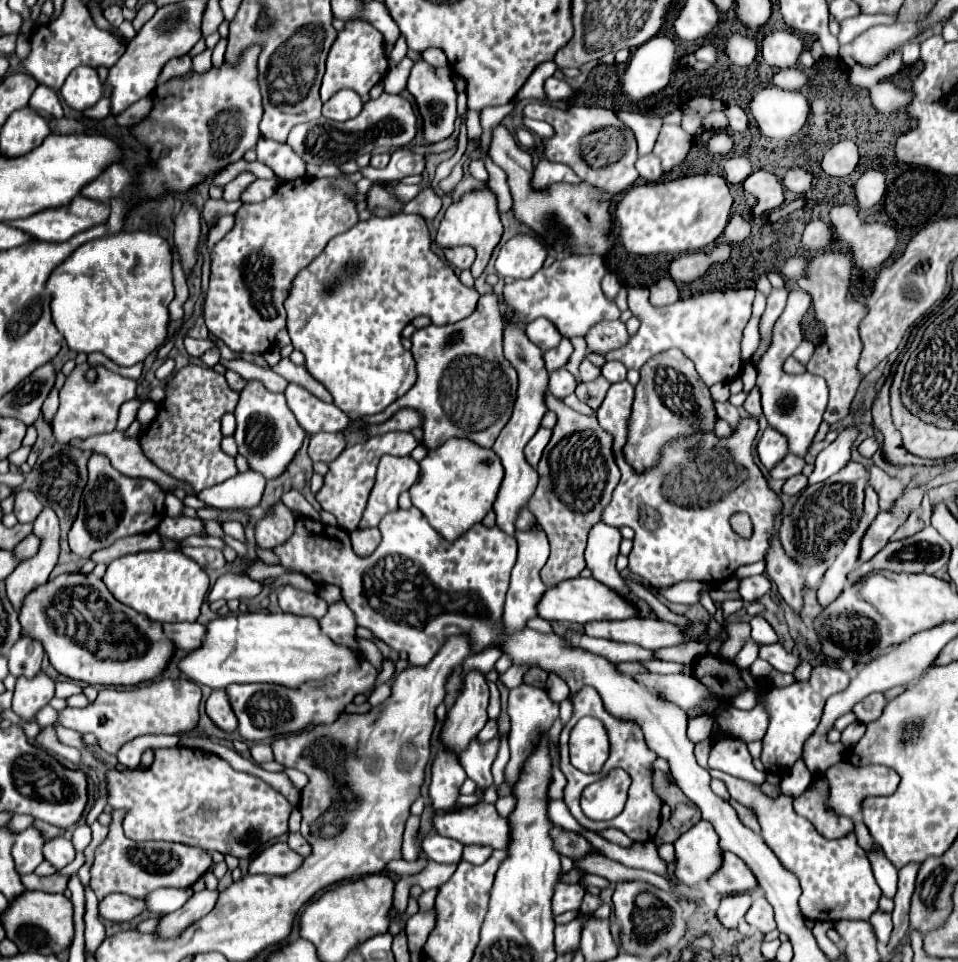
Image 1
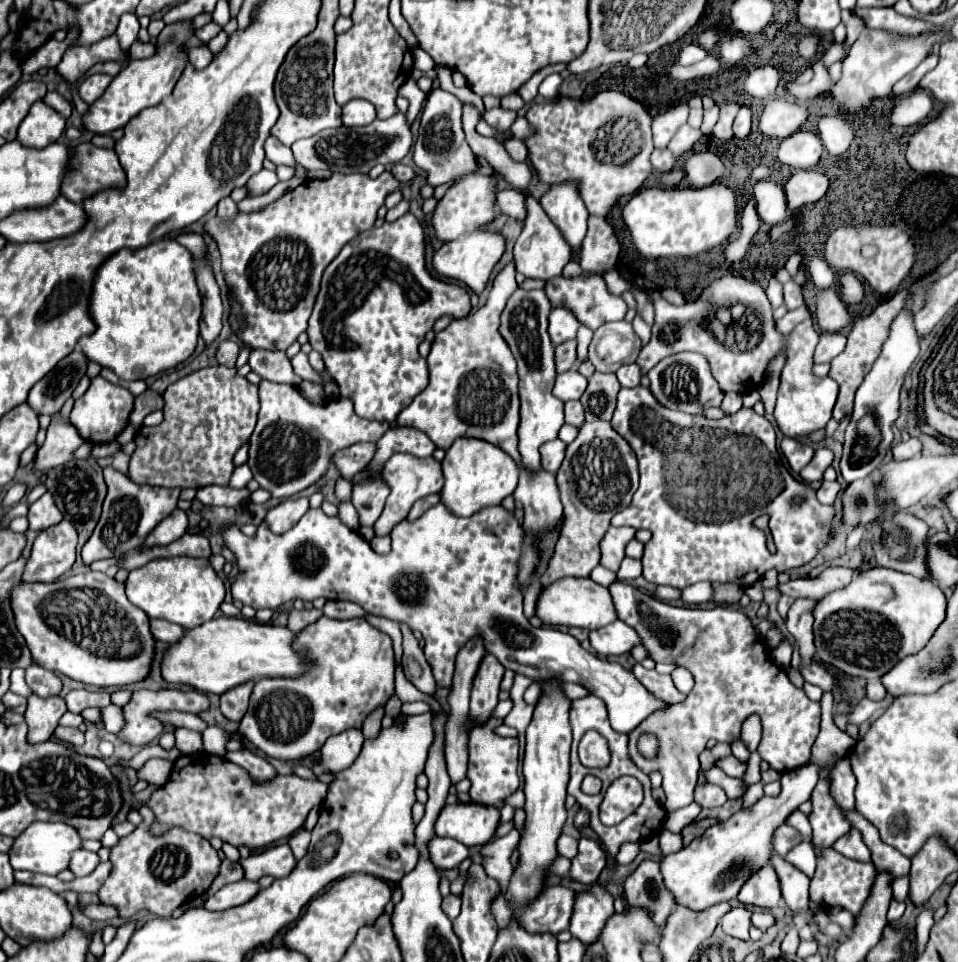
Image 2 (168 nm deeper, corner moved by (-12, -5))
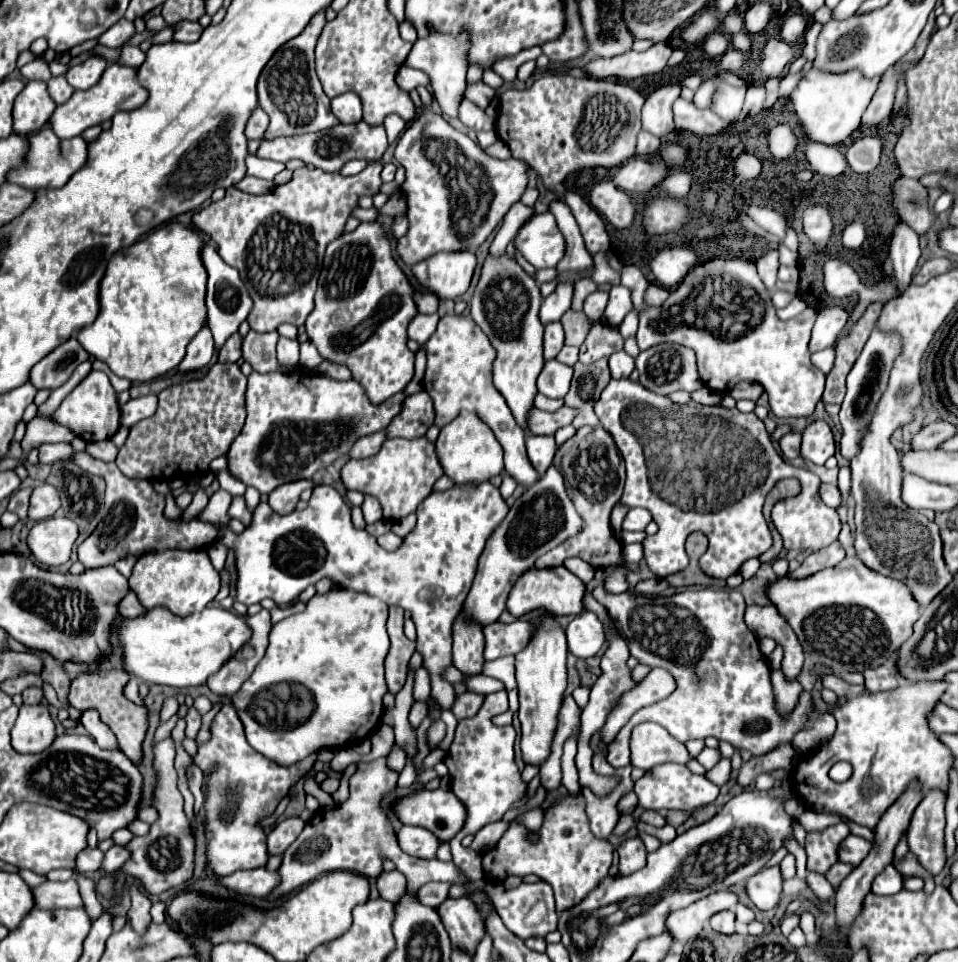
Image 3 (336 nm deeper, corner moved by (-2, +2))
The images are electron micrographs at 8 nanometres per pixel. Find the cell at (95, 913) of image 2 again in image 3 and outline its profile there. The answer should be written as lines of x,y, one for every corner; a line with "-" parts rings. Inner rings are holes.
43,882
33,890
35,908
41,910
57,910
57,908
79,908
83,906
83,900
77,890
77,882

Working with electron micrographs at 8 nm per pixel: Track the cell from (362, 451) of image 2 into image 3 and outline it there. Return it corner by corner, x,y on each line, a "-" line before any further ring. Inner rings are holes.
383,430
383,432
375,432
375,434
371,434
371,436
365,436
365,438
361,438
361,440
351,448
349,456
351,456
351,458
369,458
369,456
373,456
373,454
377,454
377,452
381,450
381,446
383,446
385,440
387,440
387,432
385,432
385,430

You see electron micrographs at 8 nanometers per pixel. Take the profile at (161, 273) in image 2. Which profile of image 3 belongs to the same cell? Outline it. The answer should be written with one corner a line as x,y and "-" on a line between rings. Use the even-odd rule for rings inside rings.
165,222
133,246
115,252
101,280
99,316
77,334
81,346
129,382
151,382
177,368
187,344
207,320
207,270
199,258
203,246
197,230

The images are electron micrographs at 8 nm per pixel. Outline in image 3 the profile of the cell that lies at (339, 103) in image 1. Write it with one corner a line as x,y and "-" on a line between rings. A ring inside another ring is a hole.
347,92
333,98
331,108
343,124
355,124
361,120
361,98
355,92

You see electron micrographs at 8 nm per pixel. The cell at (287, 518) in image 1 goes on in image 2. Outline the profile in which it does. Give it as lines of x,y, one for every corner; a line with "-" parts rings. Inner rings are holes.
299,497
299,499
289,499
279,503
277,507
267,511
265,523
269,525
269,529
273,533
285,533
289,529
293,529
293,525
297,525
297,521
307,513
309,509
309,501
307,497

